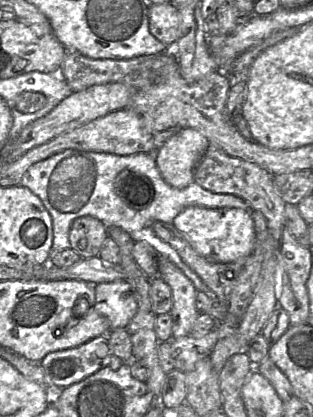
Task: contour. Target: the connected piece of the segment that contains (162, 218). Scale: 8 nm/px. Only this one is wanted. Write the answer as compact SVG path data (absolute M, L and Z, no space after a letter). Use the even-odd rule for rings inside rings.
M67 149L33 164L21 179L22 186L29 188L42 201L49 212L53 225L52 252L70 248L69 229L74 219L92 216L107 227L116 226L125 230L135 242L149 244L158 254L174 263L194 284L197 291L204 292L211 300L218 300L216 294L202 279L188 267L178 253L162 241L152 230L155 222L171 223L187 207L209 209L239 208L252 214L248 204L232 194L217 194L192 182L184 189L171 187L162 178L155 160L155 153L117 155L112 153ZM123 171L132 171L147 176L152 182L155 195L152 204L143 211L130 209L115 192L115 179Z

